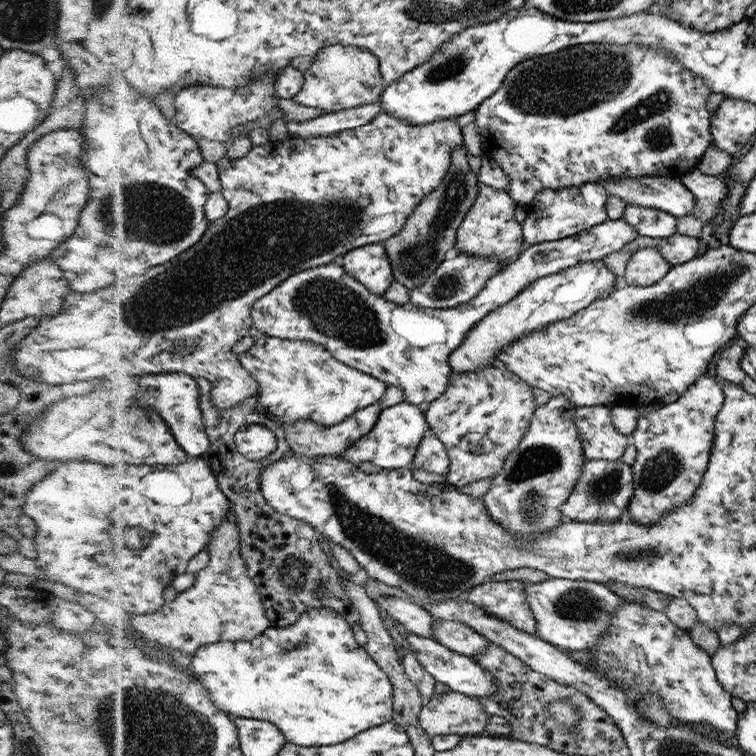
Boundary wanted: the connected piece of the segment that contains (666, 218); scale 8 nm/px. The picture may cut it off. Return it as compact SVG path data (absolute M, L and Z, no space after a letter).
M625 204L622 219L633 226L639 236L668 238L676 233L676 217L663 210Z

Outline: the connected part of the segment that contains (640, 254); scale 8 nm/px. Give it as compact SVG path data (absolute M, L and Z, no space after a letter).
M644 248L630 256L625 279L628 285L652 286L661 281L671 268L672 265L656 248Z

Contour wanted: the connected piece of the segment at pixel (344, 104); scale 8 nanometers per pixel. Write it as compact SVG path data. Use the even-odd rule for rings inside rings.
M334 44L315 56L312 66L305 70L304 88L294 99L302 106L322 109L328 116L376 102L388 85L380 74L378 57L372 52L361 46Z

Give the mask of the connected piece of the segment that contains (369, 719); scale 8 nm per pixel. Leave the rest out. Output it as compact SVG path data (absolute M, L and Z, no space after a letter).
M312 609L312 612L306 612L296 626L289 628L270 628L268 632L251 641L222 641L213 645L206 645L196 652L192 660L193 674L203 682L212 693L217 705L226 712L229 712L234 718L256 718L256 720L270 720L277 724L278 728L284 732L288 741L305 747L321 747L337 745L351 738L357 737L358 734L369 730L374 726L384 725L386 722L393 721L393 683L389 675L385 673L378 664L374 662L369 652L365 650L362 644L358 644L354 635L352 625L346 622L340 613L335 610Z

